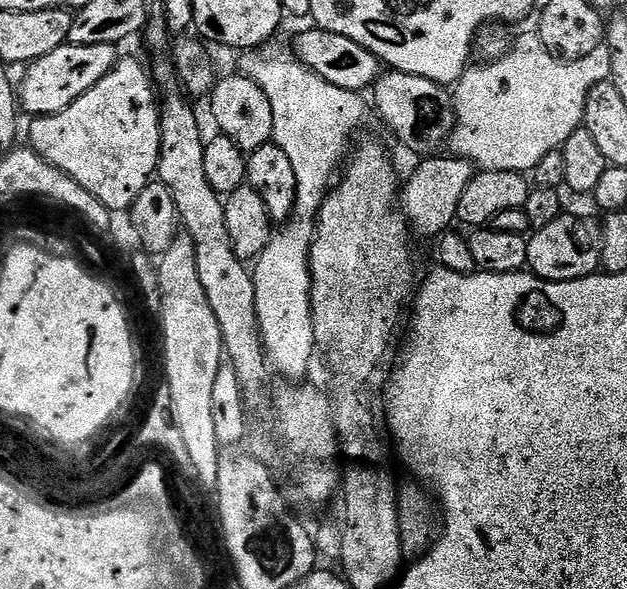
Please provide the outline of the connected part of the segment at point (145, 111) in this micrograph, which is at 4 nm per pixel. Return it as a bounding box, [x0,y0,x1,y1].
[30,59,161,214]

